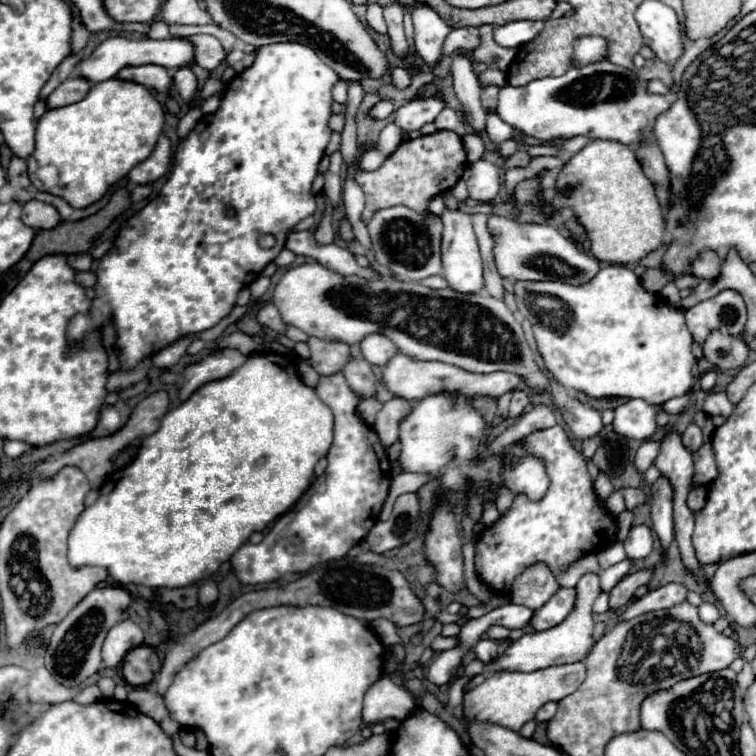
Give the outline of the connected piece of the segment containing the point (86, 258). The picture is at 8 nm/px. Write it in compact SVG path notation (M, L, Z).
M83 254L83 256L69 256L69 264L75 268L75 270L91 270L93 266L93 256L91 254Z

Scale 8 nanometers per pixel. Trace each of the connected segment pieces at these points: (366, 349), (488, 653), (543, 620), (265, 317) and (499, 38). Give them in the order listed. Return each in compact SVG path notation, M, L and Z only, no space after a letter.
M369 334L361 340L363 358L375 366L383 366L395 352L397 346L383 334Z
M489 638L487 640L479 640L473 650L475 650L477 658L487 664L487 662L491 662L497 656L497 642L495 640L489 640Z
M559 588L559 592L535 612L535 620L531 620L531 626L535 630L549 630L557 624L561 624L575 608L577 592L573 588Z
M267 302L267 304L263 304L263 306L259 308L259 312L257 312L257 320L259 320L263 326L267 326L267 328L279 332L279 334L281 334L283 328L285 328L285 322L281 320L279 310L277 310L271 302Z
M522 20L508 23L495 28L495 42L507 48L519 48L519 46L531 42L543 28L543 21Z

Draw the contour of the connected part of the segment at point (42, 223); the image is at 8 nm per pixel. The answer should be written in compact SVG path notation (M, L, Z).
M29 200L23 204L23 222L35 230L49 230L61 222L61 216L51 204Z

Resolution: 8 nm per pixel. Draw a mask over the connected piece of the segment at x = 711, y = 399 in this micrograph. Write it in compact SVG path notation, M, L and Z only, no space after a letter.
M709 392L709 394L705 396L705 402L703 402L703 412L709 414L709 416L721 414L721 416L729 418L731 412L733 412L733 408L735 408L735 406L727 400L725 392Z

